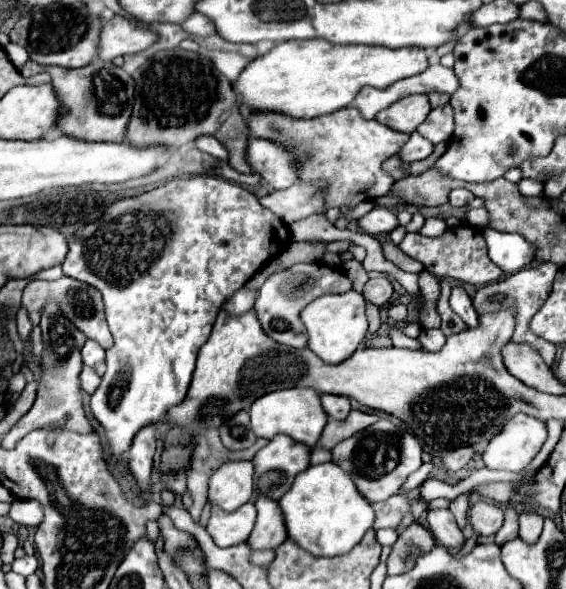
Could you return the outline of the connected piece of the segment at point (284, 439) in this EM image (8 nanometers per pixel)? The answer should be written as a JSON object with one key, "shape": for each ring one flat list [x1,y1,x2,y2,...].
{"shape":[[288,435,270,439,270,443,254,457,256,491,280,499,290,489,294,477,310,467,310,451,310,447]]}

